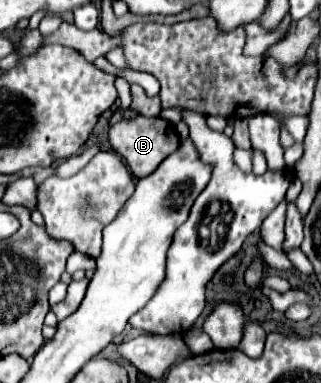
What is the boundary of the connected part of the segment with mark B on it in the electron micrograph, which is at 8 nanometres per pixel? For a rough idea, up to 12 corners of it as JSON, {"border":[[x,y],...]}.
{"border":[[138,116],[110,126],[112,148],[136,178],[180,144],[174,124]]}

